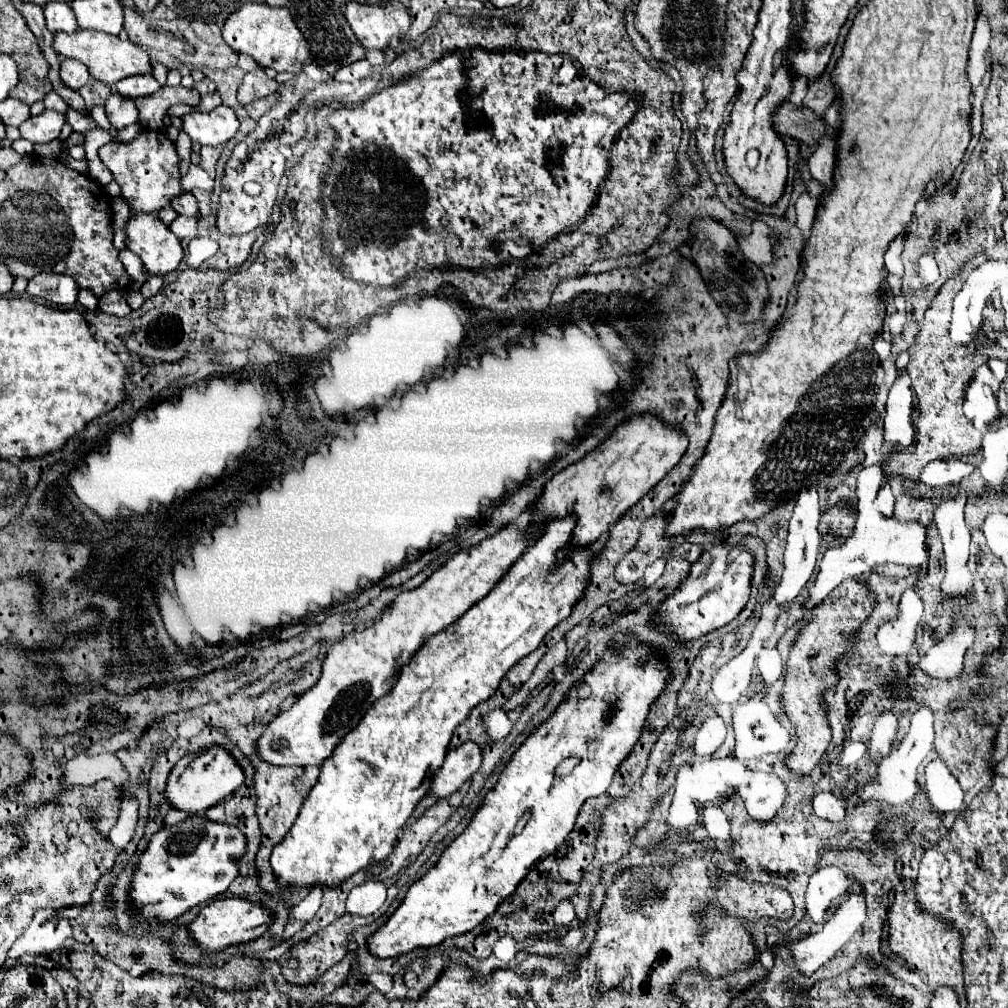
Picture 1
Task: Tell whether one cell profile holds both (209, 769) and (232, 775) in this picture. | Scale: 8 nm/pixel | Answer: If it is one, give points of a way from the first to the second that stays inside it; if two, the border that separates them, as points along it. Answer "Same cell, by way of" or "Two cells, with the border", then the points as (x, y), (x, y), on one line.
Same cell, by way of (227, 779)

